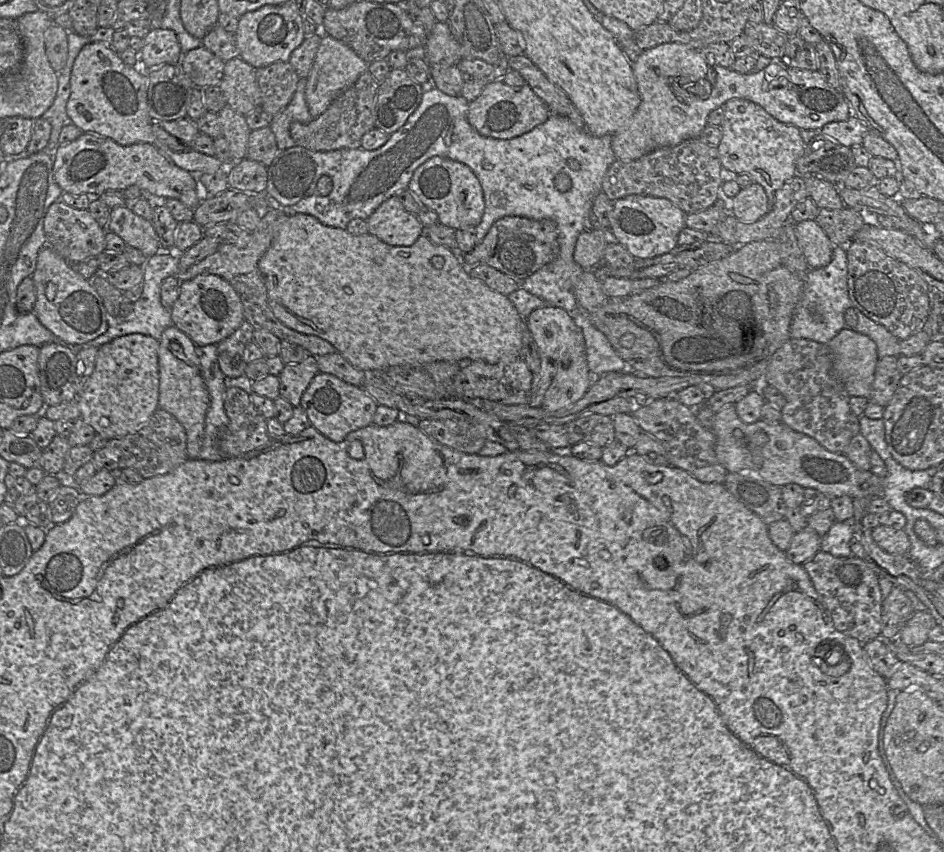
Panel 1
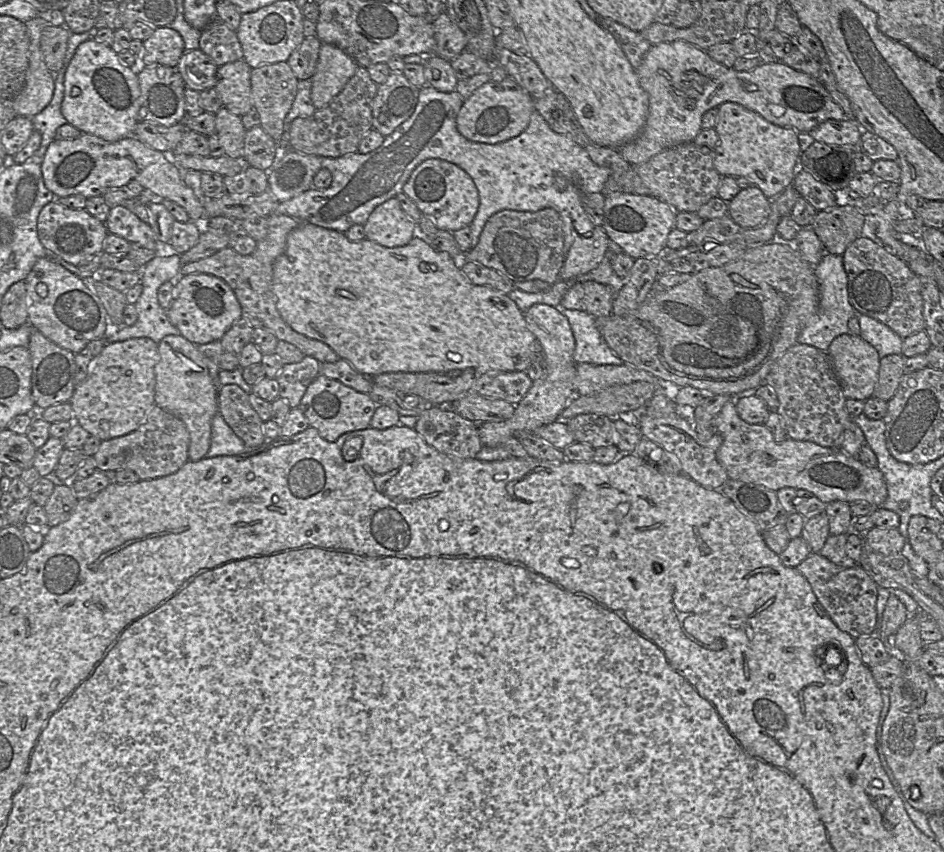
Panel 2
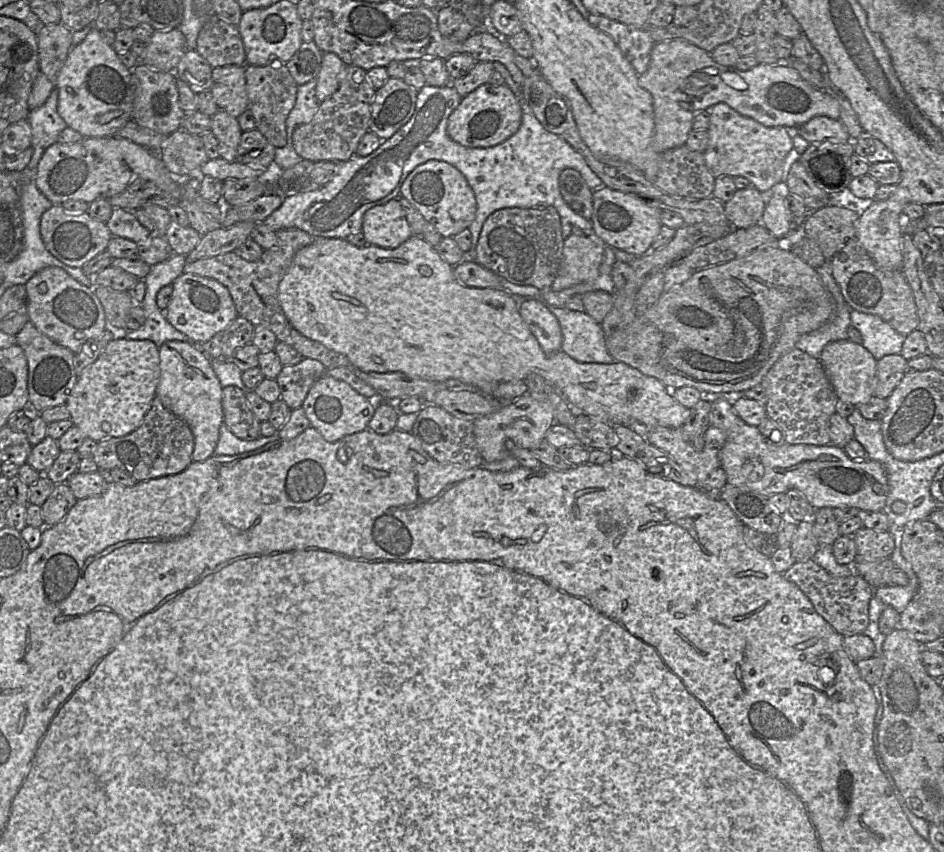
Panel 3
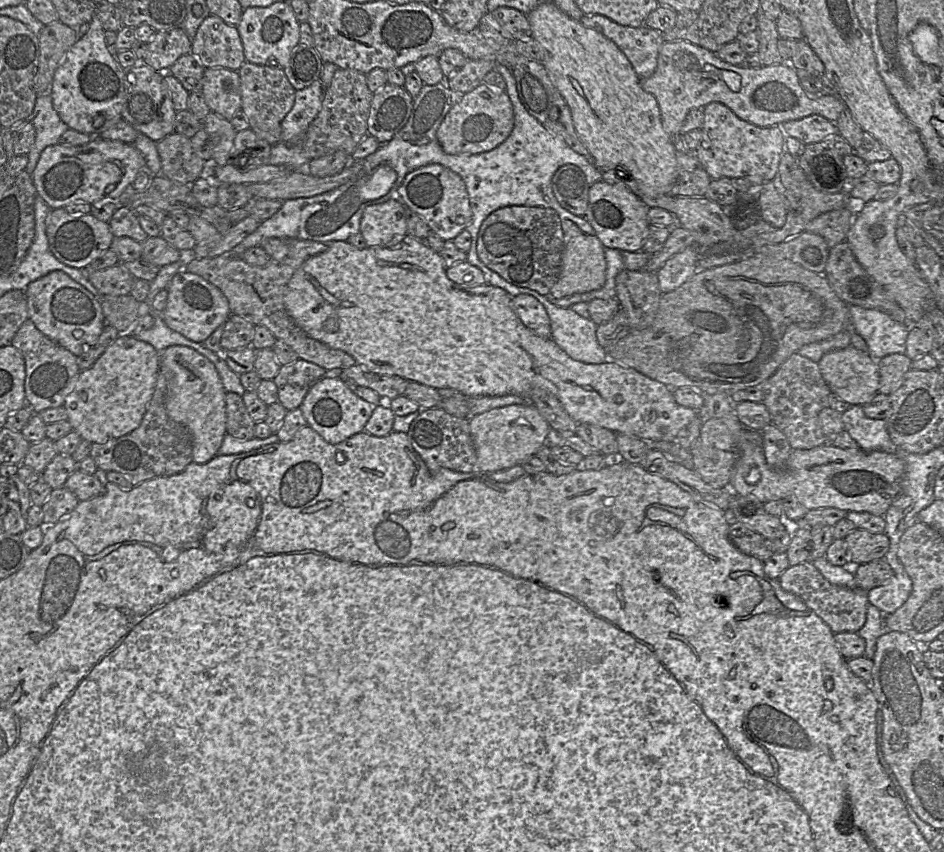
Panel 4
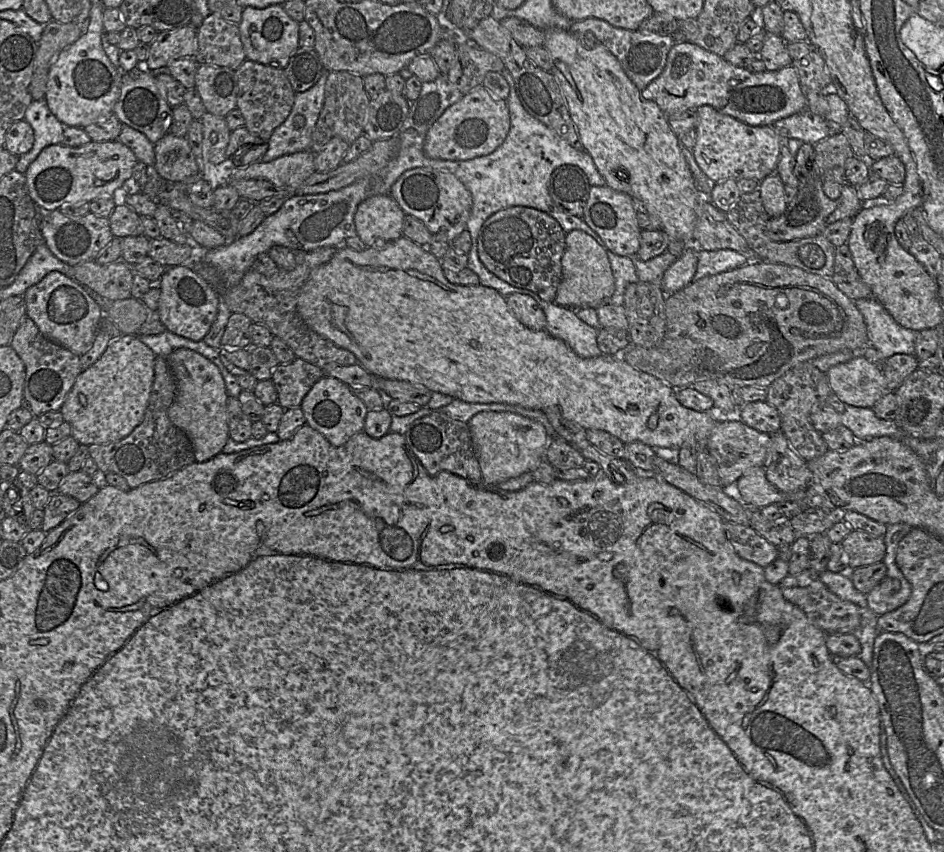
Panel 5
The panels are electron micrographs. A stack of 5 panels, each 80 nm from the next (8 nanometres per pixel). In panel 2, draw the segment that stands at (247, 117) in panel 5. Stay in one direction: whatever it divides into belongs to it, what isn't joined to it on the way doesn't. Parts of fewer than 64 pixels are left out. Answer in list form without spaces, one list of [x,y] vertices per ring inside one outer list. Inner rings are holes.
[[[277,62],[252,68],[251,96],[253,108],[260,116],[260,127],[278,143],[283,134],[284,120],[294,103],[298,79],[287,62]]]

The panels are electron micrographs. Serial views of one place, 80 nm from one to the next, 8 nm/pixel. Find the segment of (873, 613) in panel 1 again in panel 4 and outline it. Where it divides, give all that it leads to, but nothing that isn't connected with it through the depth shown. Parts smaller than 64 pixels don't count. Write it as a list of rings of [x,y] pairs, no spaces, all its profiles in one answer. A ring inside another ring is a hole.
[[[812,561],[789,566],[779,577],[781,587],[800,598],[806,606],[815,612],[834,634],[858,632],[866,622],[868,592],[860,587],[848,588],[830,583],[824,578]]]

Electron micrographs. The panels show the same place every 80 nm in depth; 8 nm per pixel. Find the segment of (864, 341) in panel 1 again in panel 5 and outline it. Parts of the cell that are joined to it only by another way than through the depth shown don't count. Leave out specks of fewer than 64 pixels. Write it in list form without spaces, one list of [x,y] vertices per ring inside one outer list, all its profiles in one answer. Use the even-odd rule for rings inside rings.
[[[862,357],[831,367],[826,376],[831,392],[845,405],[872,408],[889,392],[881,366]]]

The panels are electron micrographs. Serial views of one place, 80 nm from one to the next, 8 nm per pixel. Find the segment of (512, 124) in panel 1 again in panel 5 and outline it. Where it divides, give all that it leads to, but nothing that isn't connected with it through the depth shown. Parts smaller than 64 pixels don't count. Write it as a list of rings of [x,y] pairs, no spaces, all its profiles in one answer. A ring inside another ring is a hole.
[[[481,85],[447,108],[431,126],[424,142],[424,153],[431,159],[450,161],[466,161],[487,156],[502,145],[510,127],[507,100],[496,98]]]

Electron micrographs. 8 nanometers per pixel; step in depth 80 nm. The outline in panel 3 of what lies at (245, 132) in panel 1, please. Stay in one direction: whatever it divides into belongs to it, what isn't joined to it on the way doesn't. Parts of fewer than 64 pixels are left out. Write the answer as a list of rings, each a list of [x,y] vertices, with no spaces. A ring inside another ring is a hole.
[[[218,110],[211,117],[210,130],[218,139],[220,158],[229,162],[236,161],[237,149],[243,132],[237,118],[223,110]]]

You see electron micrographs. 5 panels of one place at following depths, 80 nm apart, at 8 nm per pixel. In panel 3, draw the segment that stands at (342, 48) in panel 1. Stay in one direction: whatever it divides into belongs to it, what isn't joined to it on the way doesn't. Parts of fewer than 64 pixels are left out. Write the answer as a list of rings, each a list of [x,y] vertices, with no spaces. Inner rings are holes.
[[[323,53],[320,71],[316,78],[316,97],[319,102],[323,102],[337,91],[346,68],[347,65],[335,53]]]

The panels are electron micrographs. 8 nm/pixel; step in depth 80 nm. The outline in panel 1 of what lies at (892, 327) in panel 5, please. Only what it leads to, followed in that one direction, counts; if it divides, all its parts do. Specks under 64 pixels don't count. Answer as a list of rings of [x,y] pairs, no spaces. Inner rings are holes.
[[[856,309],[856,314],[858,317],[858,324],[854,331],[868,336],[875,342],[880,359],[887,356],[898,357],[900,355],[900,340],[897,337],[881,324],[865,316],[858,309]]]

